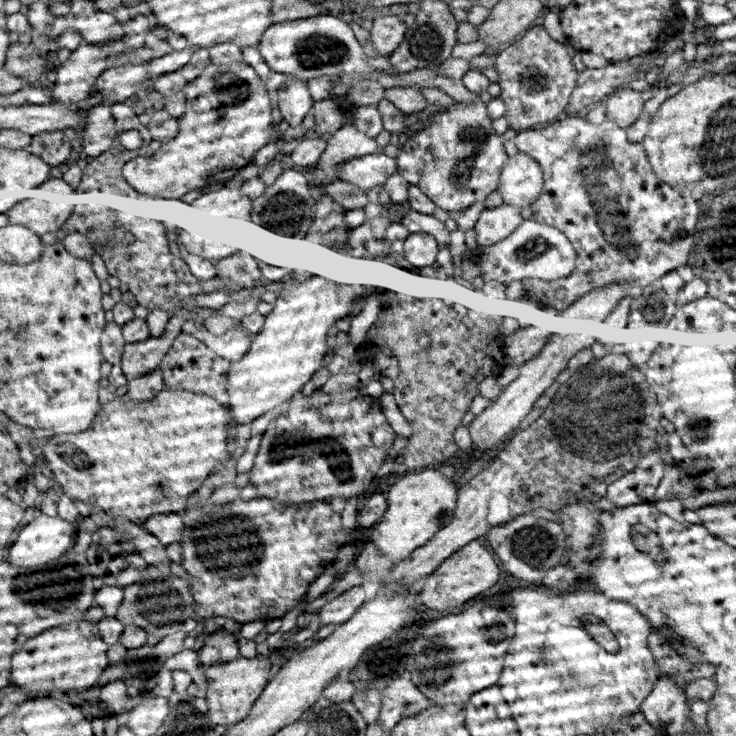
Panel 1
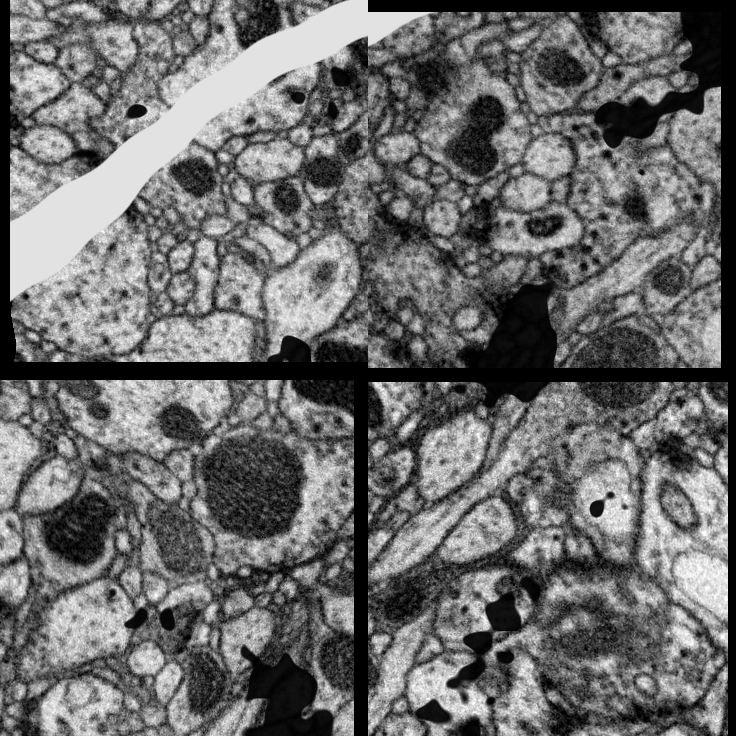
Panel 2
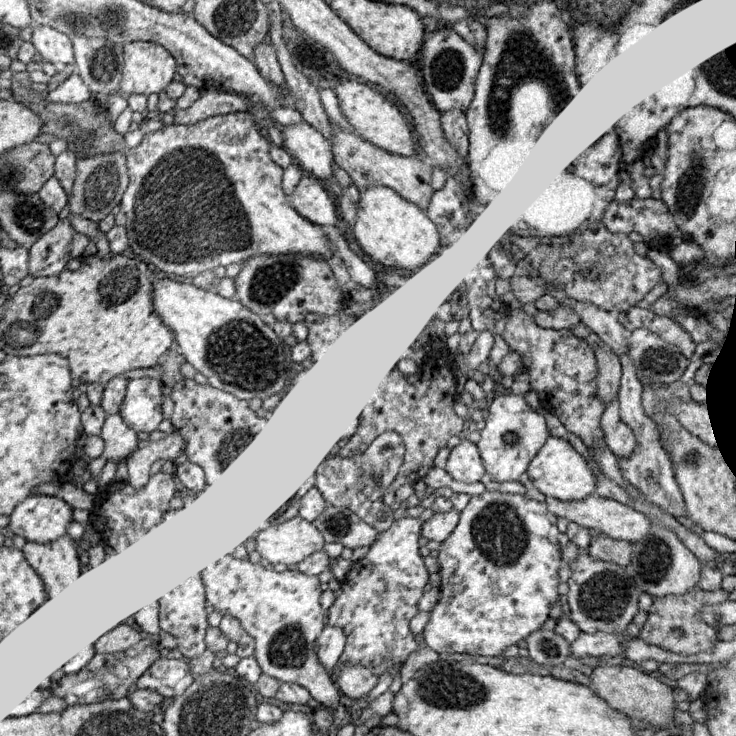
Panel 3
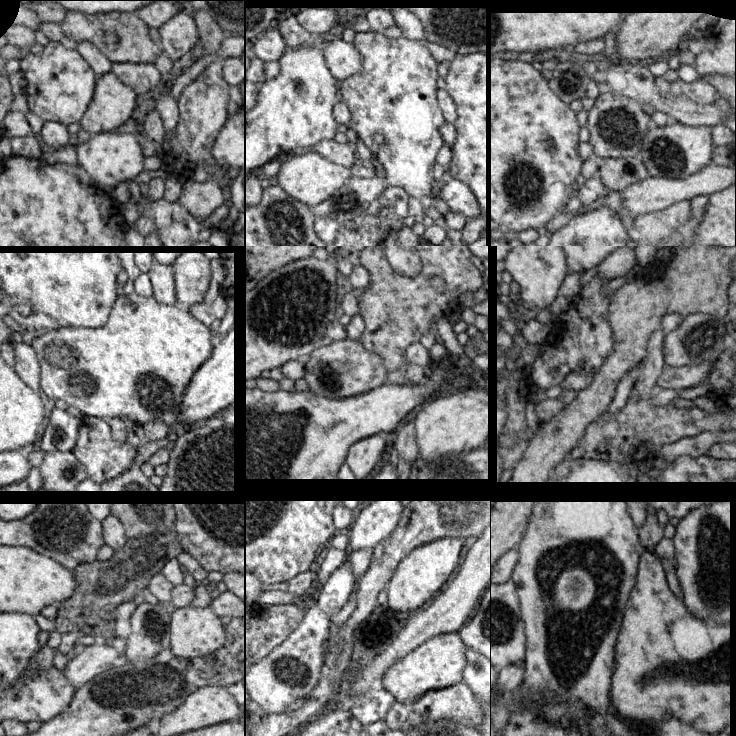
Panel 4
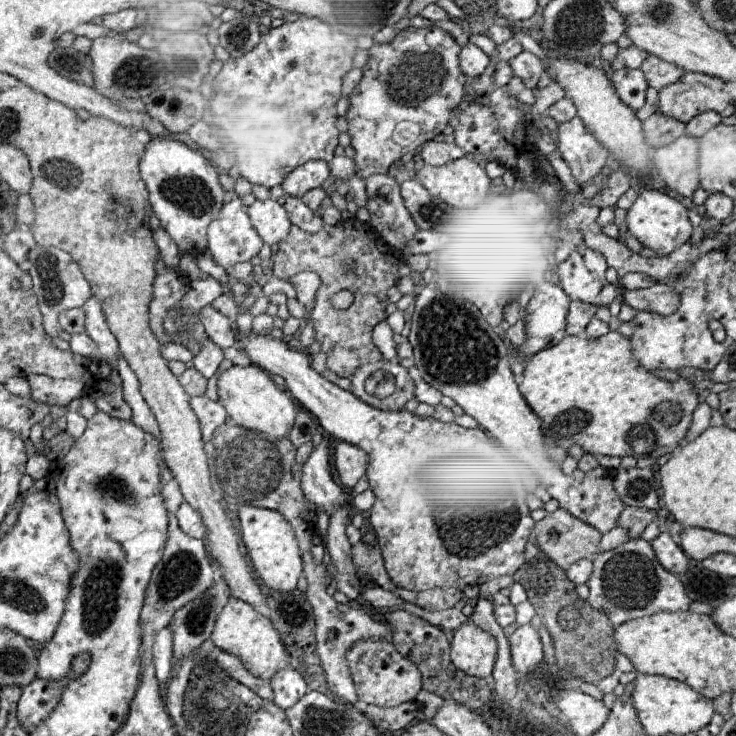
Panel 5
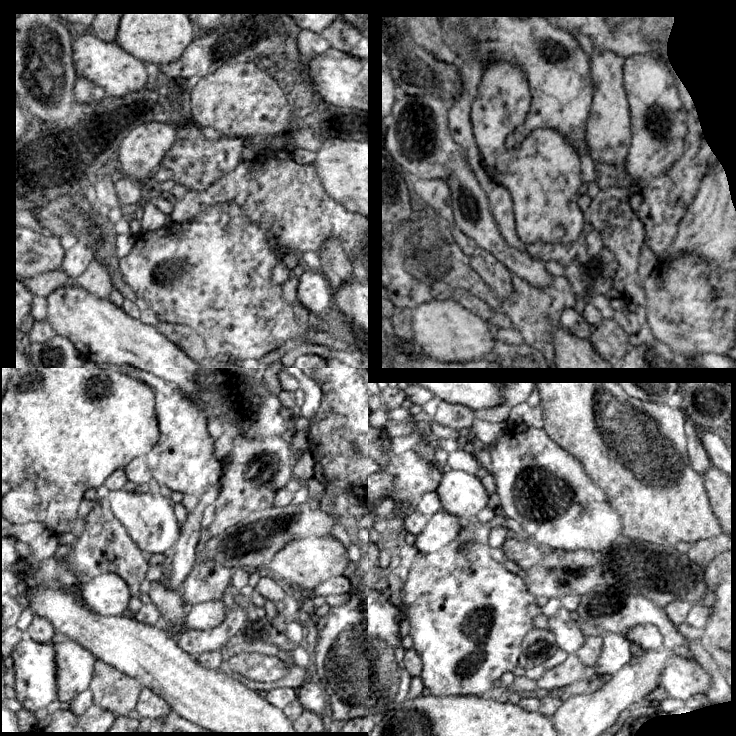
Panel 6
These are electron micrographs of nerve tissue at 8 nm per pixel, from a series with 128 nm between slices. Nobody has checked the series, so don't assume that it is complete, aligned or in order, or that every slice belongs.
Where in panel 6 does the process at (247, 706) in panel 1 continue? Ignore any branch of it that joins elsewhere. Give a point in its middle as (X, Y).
(143, 149)

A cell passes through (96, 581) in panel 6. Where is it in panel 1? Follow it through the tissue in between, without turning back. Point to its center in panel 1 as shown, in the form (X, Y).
(12, 243)

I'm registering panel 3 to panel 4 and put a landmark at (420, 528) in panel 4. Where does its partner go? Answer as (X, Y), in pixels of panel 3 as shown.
(366, 161)

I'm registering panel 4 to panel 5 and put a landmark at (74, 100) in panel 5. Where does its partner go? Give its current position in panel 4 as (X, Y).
(713, 185)

